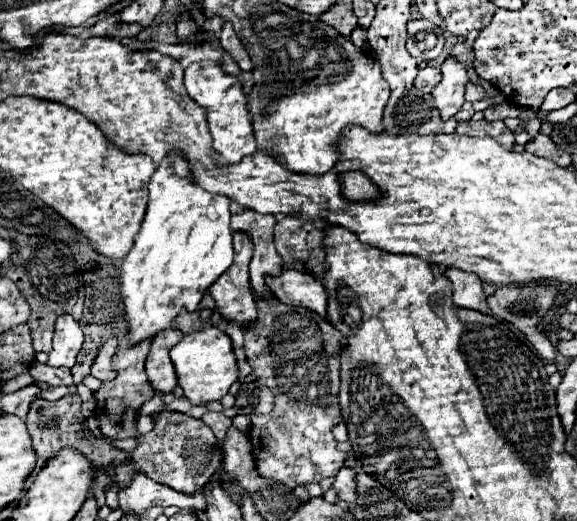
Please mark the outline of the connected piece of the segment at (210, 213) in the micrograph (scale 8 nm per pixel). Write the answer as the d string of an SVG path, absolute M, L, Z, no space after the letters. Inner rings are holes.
M180 152L168 154L152 176L148 186L150 200L144 222L136 234L136 242L120 268L120 292L124 302L124 320L128 324L130 346L154 338L162 330L172 328L180 308L194 312L204 292L228 270L234 258L232 230L230 230L230 200L226 196L210 194L190 180L190 166Z

